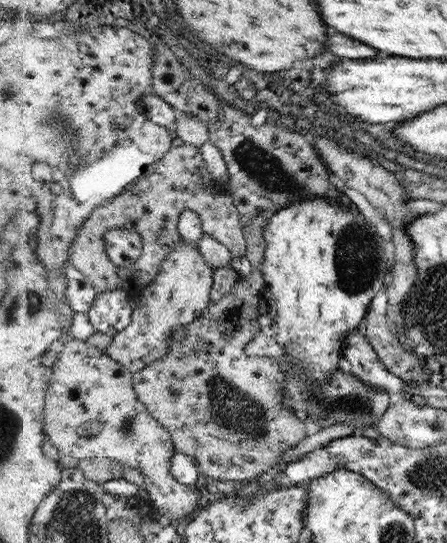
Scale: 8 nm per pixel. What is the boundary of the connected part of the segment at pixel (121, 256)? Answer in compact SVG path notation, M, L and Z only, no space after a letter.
M117 229L106 234L107 252L114 263L123 267L133 265L145 250L143 237L132 230Z

